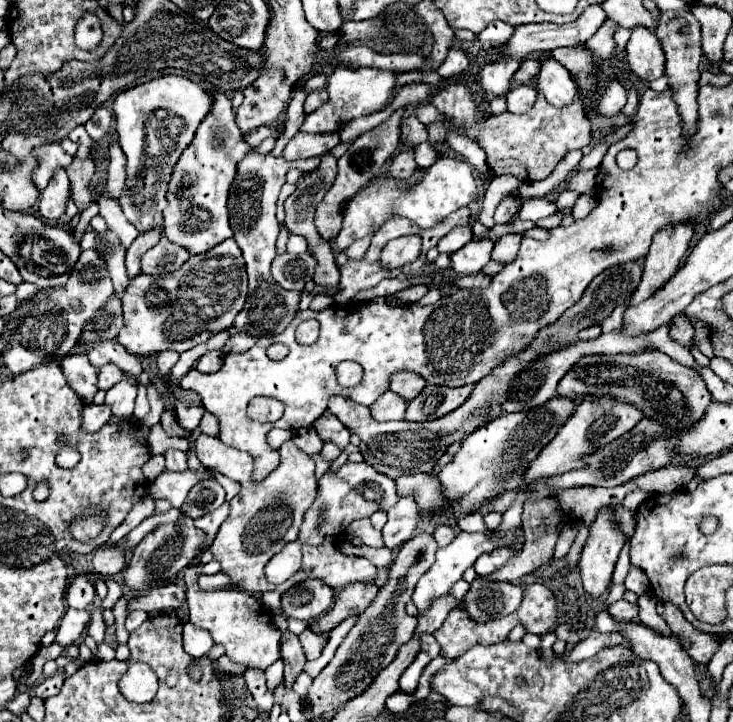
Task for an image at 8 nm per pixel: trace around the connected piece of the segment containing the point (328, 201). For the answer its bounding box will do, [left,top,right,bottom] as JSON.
[315,109,405,239]

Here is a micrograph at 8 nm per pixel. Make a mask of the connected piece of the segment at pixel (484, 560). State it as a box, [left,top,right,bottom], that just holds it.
[475,547,519,575]

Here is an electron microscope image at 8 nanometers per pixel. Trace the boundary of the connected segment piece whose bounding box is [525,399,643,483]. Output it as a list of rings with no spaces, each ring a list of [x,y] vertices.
[[[583,399],[583,401],[579,401],[573,411],[573,417],[567,419],[567,423],[555,435],[555,439],[537,455],[537,459],[527,469],[525,483],[535,481],[539,477],[553,477],[553,475],[565,473],[569,469],[581,467],[581,457],[585,453],[591,453],[591,451],[611,443],[613,439],[621,437],[641,419],[643,419],[641,411],[637,411],[637,407],[629,407],[629,403],[621,403],[621,399]]]

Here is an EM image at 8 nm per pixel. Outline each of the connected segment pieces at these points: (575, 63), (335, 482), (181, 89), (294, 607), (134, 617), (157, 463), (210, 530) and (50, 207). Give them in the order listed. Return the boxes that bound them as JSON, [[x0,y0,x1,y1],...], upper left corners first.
[[431,45,597,181],[299,463,397,545],[113,75,213,233],[281,579,335,621],[125,610,149,633],[143,455,165,481],[195,503,229,551],[39,169,71,221]]

